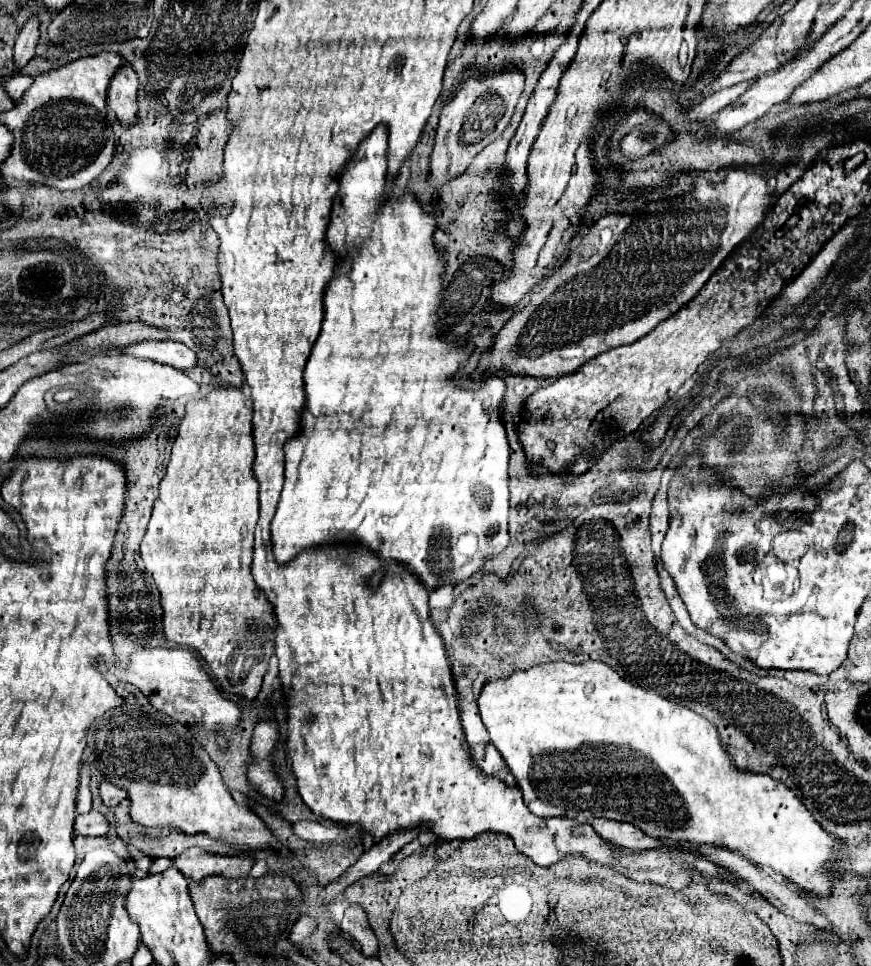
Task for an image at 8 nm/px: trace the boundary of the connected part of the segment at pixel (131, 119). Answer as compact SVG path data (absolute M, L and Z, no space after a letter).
M125 62L125 68L117 72L115 80L111 80L111 88L107 92L107 104L109 110L115 114L115 118L123 126L131 126L137 120L137 92L139 92L139 82L137 74L131 68L131 64Z

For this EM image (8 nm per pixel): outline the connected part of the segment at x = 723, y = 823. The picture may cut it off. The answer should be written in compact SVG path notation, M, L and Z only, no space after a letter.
M587 660L581 664L569 664L569 662L553 662L553 664L539 664L529 670L519 670L513 672L509 678L501 678L497 682L487 682L479 696L477 696L477 706L479 706L479 716L485 722L487 732L491 734L491 744L501 752L503 760L507 762L511 774L517 780L517 786L521 786L523 800L527 806L539 814L539 816L567 816L575 818L579 822L587 822L589 818L609 818L609 820L619 820L619 822L629 822L637 828L641 828L647 836L659 838L659 840L669 840L669 842L693 842L693 844L717 844L725 846L729 850L741 852L749 862L769 866L773 872L781 874L787 882L795 884L799 890L813 890L821 896L827 896L833 888L833 884L839 880L837 876L831 876L831 866L829 860L833 858L835 852L841 850L841 842L835 840L831 834L823 832L823 828L813 820L811 812L803 806L803 802L781 782L769 778L769 776L759 776L759 774L749 774L745 770L739 770L733 766L731 756L725 752L717 728L699 716L697 712L673 704L659 696L653 690L645 690L641 686L633 686L627 680L623 680L609 664L597 662L597 660Z

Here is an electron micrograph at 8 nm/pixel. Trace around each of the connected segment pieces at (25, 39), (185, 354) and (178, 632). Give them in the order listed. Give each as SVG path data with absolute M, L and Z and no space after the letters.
M31 18L19 32L17 42L15 42L15 62L17 62L17 70L21 70L23 66L29 64L29 60L35 54L35 46L37 46L37 38L39 38L39 20Z
M177 340L135 344L135 348L127 348L127 352L123 354L133 354L137 358L149 358L155 362L165 362L179 370L193 370L197 366L197 354Z
M217 388L213 392L209 392L207 398L203 400L191 400L187 404L187 412L179 424L179 434L173 442L173 452L171 452L171 460L167 466L167 472L159 484L159 498L153 504L153 514L151 514L151 522L147 528L147 534L141 542L141 558L145 562L145 570L151 574L151 578L155 580L159 594L161 594L161 608L163 608L163 634L167 636L167 640L181 644L181 646L189 646L193 650L199 652L199 656L203 658L203 662L207 664L207 668L211 670L211 674L215 676L215 682L219 686L221 692L237 696L245 702L251 702L257 698L259 690L261 690L261 682L263 676L267 672L269 666L269 658L275 654L275 614L271 604L267 604L267 598L263 596L263 592L259 592L253 576L251 576L251 558L253 558L253 534L255 534L255 524L259 520L259 482L255 480L255 474L251 470L253 466L253 458L255 458L255 450L253 450L253 434L251 434L251 408L247 404L247 398L241 390L231 390L231 388Z

